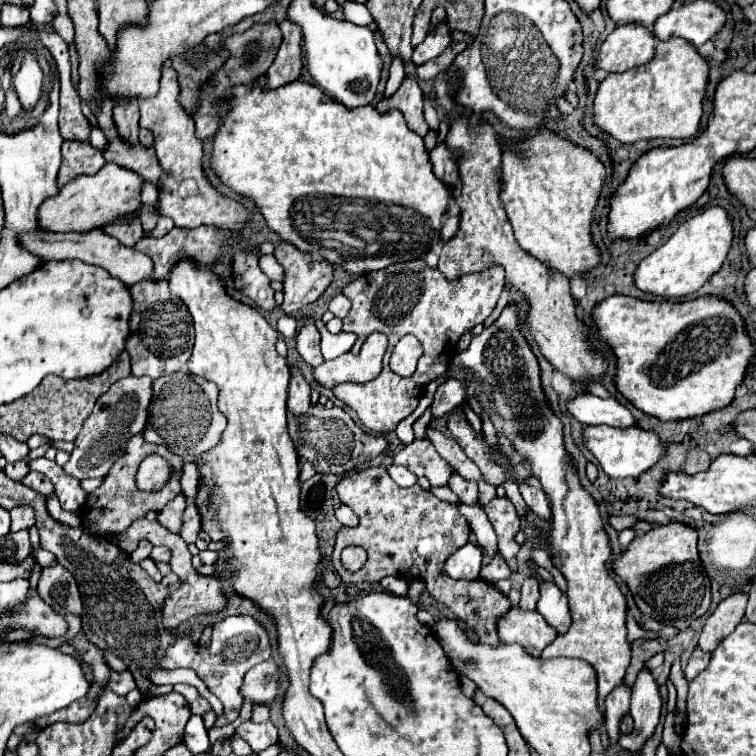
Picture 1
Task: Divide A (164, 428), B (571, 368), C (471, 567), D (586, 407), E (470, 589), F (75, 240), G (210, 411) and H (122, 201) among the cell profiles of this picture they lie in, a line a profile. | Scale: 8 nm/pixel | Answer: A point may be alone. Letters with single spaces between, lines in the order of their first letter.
A G
B
C
D
E
F
H

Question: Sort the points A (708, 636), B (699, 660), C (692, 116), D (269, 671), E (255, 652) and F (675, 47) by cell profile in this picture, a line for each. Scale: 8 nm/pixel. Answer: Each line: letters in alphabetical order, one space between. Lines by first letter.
A
B
C F
D
E

